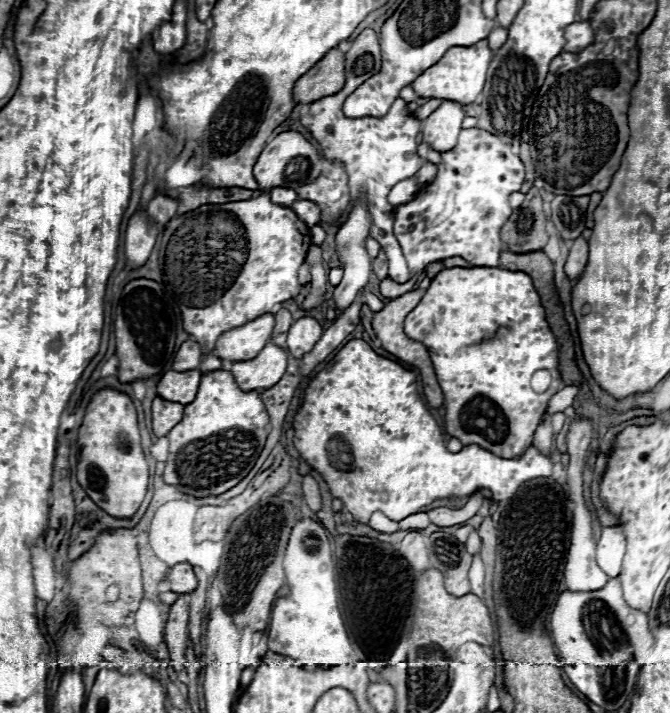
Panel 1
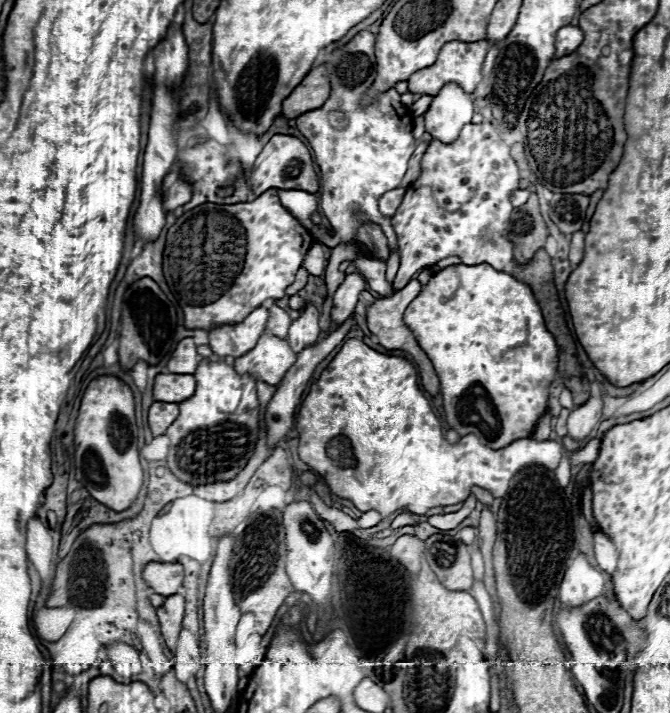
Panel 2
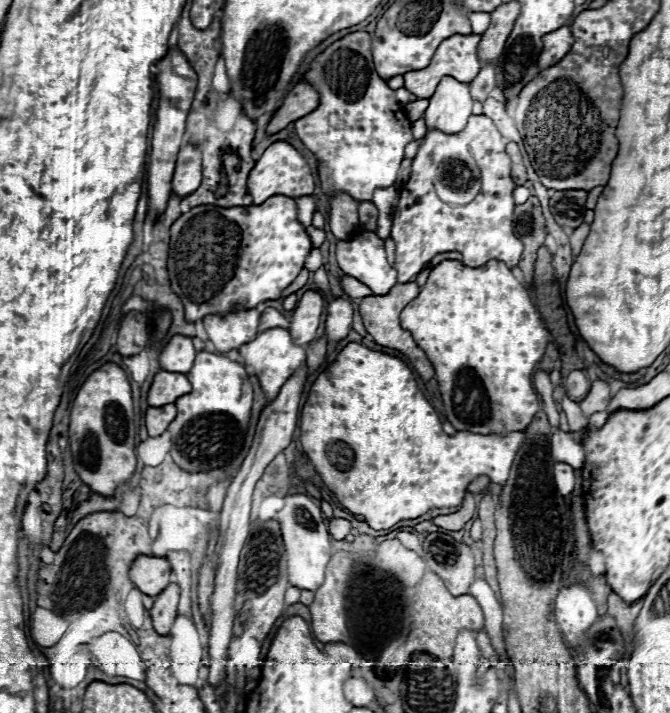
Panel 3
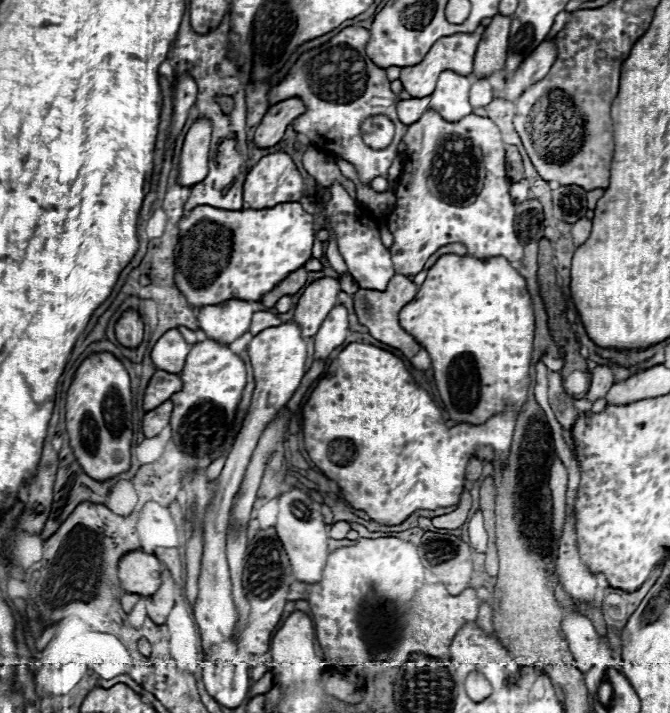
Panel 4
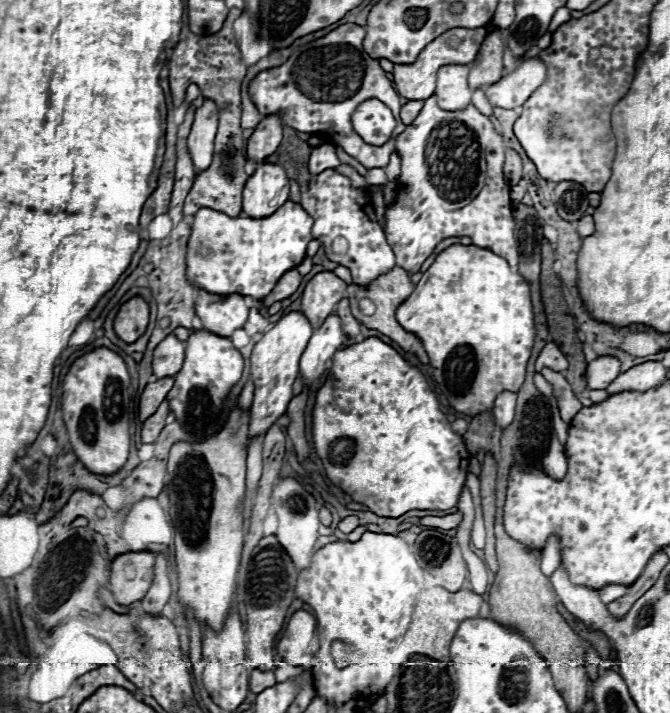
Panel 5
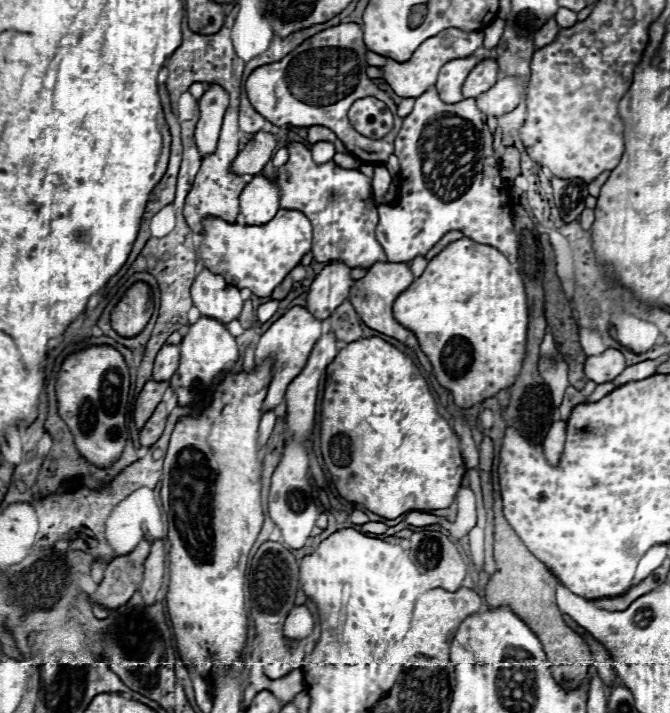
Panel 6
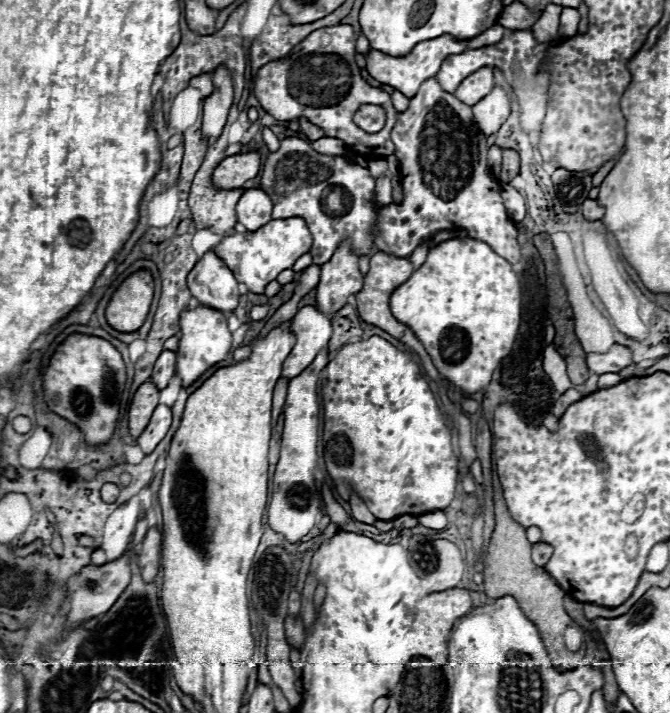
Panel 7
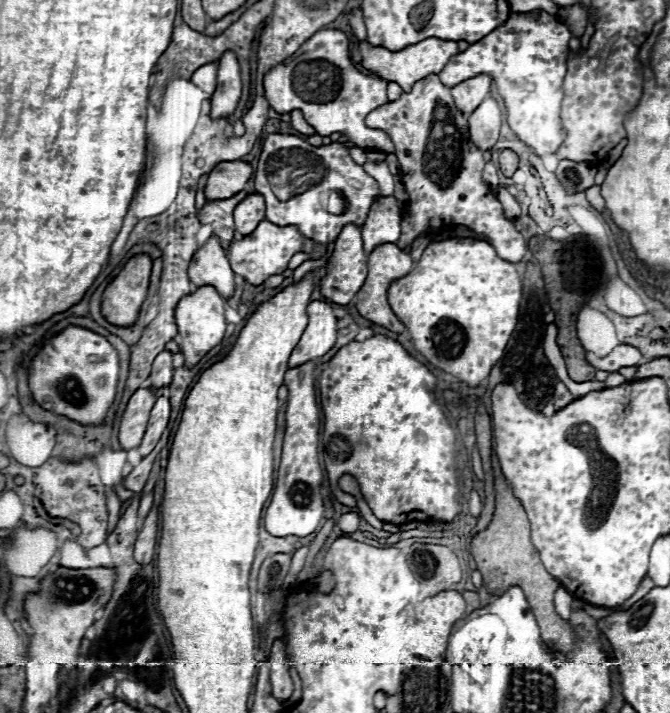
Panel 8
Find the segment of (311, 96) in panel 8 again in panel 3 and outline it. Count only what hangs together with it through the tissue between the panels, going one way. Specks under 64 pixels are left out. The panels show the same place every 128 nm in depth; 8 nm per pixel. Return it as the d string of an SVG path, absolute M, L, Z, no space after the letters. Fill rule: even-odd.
M352 32L330 44L304 74L320 92L320 106L296 120L294 126L304 146L318 160L322 190L328 200L338 192L346 192L354 200L370 202L374 190L388 188L396 182L404 148L414 140L410 132L412 122L402 112L402 104L374 70L370 46L372 38L368 32ZM330 114L338 114L344 128L330 126Z

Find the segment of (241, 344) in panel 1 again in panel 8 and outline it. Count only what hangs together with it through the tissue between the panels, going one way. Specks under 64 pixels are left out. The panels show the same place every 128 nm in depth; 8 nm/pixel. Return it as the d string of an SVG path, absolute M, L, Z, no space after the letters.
M212 236L194 254L194 258L190 262L190 268L188 268L188 276L190 276L190 282L196 288L200 288L200 286L214 286L222 298L232 298L232 294L234 294L234 272L230 270L230 264L228 264L228 258L226 258L226 250L220 246L220 240L216 236Z

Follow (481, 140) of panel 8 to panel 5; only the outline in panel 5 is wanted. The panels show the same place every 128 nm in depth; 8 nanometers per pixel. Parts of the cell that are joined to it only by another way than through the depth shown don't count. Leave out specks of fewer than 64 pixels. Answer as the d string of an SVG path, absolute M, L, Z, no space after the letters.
M528 58L512 74L488 86L486 96L492 106L518 108L544 82L544 76L546 76L544 62L540 58Z

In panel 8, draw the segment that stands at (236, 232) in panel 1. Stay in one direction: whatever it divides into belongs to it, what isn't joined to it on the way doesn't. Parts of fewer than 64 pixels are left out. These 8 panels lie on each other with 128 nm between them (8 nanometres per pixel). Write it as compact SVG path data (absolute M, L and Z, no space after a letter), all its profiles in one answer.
M264 220L258 224L258 228L252 234L244 236L242 240L232 240L232 244L228 246L228 260L230 260L234 274L242 276L246 282L250 282L254 286L260 286L270 276L282 274L288 268L290 258L304 250L304 240L306 238L300 234L298 228L292 228L292 226L280 228L280 226Z

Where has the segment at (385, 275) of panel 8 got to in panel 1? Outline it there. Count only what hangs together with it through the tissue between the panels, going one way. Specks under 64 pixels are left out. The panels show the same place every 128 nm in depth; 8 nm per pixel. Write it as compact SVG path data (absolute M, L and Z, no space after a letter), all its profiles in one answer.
M412 290L412 292L406 292L404 296L400 298L394 298L392 302L388 302L380 312L374 314L374 320L372 320L372 328L376 332L376 336L382 340L382 348L394 356L398 356L400 360L404 362L410 362L414 366L420 368L420 378L422 378L422 386L424 386L424 394L426 394L426 400L430 402L432 408L440 408L442 402L444 402L444 396L442 396L442 388L436 380L436 374L434 374L434 366L430 362L430 356L428 356L428 348L422 344L422 342L416 342L412 338L408 338L404 334L404 320L408 316L408 312L420 302L422 294L418 290Z

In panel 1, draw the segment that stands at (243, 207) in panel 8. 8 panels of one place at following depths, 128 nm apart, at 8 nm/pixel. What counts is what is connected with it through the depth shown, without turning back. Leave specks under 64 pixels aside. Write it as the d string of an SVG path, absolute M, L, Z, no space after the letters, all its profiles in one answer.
M288 130L278 134L272 142L268 142L254 166L254 176L262 190L266 188L292 188L304 200L314 202L320 208L320 224L334 224L346 210L350 202L348 192L348 174L344 172L344 164L338 160L324 158L300 132Z

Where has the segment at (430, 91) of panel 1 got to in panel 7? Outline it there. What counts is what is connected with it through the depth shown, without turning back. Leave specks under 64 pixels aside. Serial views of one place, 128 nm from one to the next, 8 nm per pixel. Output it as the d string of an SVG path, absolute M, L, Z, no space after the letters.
M438 36L438 38L432 38L432 40L424 40L420 44L416 44L416 48L408 54L408 56L388 56L388 54L382 54L378 50L370 50L366 54L366 70L370 72L372 78L376 78L378 82L382 84L388 84L392 86L394 90L402 92L406 98L412 98L420 84L428 78L434 78L440 70L440 64L446 60L446 56L452 56L452 54L462 54L468 50L468 42L470 40L456 40L454 36Z

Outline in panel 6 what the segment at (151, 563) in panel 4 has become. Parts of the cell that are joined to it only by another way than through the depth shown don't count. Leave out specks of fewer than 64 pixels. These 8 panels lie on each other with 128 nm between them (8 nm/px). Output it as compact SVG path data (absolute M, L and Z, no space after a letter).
M142 540L130 554L116 556L104 572L104 580L98 590L90 594L90 602L104 604L108 608L118 608L126 604L134 592L140 588L144 574L144 560L148 558L150 542Z

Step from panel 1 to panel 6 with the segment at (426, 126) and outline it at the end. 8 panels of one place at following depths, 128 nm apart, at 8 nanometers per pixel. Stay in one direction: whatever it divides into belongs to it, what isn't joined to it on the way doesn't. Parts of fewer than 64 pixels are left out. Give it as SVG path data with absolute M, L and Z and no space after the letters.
M468 56L468 58L460 58L460 60L450 60L440 68L436 88L440 92L440 98L446 104L456 104L464 98L462 96L462 84L464 84L466 76L470 74L470 70L478 62L480 60L476 56Z

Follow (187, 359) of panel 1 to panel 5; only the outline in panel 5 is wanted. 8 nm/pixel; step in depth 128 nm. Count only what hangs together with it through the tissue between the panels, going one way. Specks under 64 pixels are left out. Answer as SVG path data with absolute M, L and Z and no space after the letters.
M168 334L154 350L154 376L164 378L164 376L174 376L180 372L184 362L184 342L180 342L174 334Z

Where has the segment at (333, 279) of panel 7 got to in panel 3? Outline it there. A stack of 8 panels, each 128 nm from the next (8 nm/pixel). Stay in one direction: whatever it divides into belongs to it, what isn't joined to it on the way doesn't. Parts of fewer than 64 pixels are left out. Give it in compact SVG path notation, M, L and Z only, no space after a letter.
M310 290L300 298L288 328L296 346L306 346L316 338L322 310L324 310L324 296L320 292Z

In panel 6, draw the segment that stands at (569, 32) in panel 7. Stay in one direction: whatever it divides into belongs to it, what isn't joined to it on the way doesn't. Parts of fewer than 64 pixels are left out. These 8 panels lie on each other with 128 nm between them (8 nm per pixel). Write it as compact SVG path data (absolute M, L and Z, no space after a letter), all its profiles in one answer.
M560 8L560 10L556 12L554 20L558 22L560 28L570 28L572 24L576 24L576 14L574 14L572 10L568 10L568 8Z

